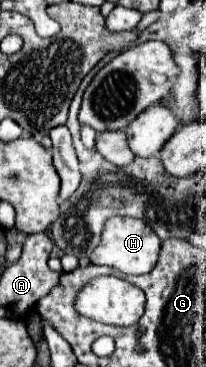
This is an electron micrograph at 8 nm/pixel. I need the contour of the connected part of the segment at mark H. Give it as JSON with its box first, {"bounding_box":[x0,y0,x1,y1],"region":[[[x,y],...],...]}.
{"bounding_box":[91,216,161,274],"region":[[[115,216],[109,218],[103,230],[103,238],[95,252],[91,254],[91,260],[95,264],[107,264],[123,274],[147,274],[155,268],[161,252],[161,240],[159,236],[143,222],[137,218],[127,218],[127,216]]]}

